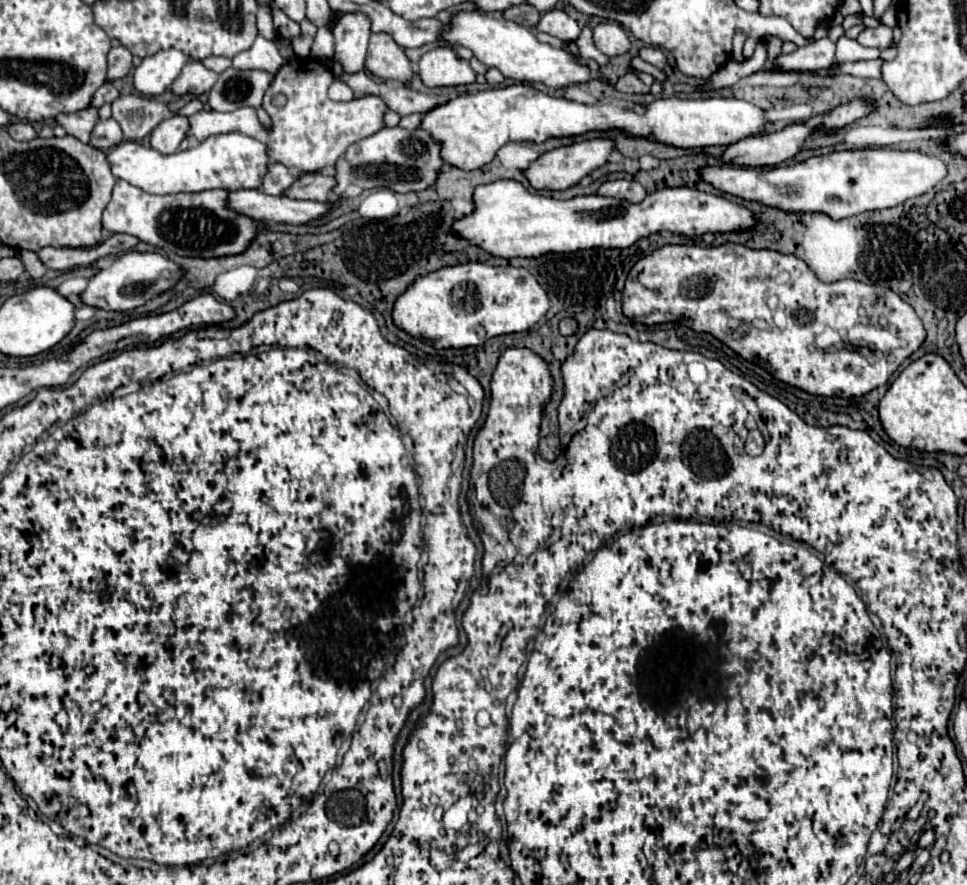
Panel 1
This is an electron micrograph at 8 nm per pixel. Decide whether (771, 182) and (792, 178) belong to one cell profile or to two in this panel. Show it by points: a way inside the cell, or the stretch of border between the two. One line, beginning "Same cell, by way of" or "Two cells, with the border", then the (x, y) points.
Same cell, by way of (781, 179)

